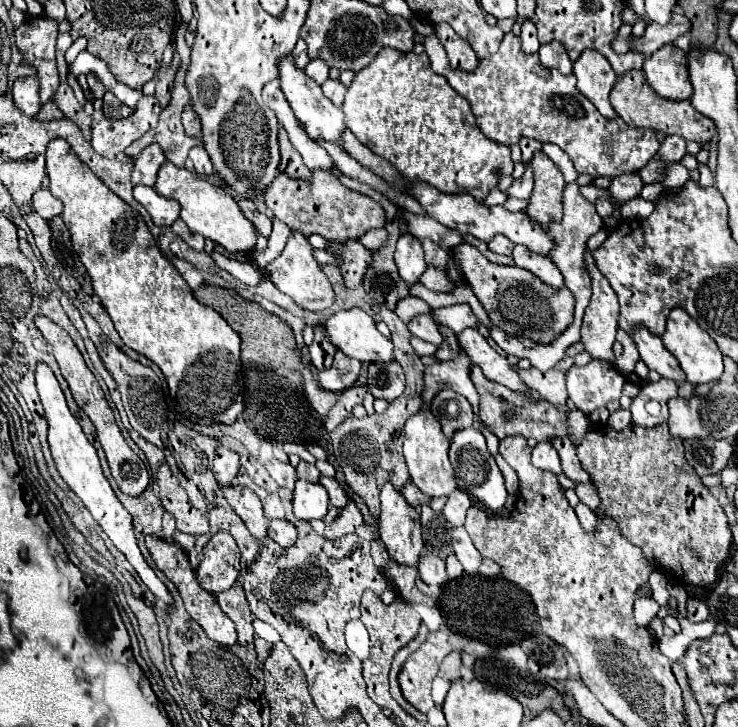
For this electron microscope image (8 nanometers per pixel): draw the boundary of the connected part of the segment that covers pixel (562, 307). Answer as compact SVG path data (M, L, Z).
M467 242L453 248L451 254L461 268L461 276L465 278L477 300L487 310L491 322L497 324L505 334L531 338L539 344L547 344L553 342L573 322L575 300L565 286L549 288L523 268L491 264L475 246Z

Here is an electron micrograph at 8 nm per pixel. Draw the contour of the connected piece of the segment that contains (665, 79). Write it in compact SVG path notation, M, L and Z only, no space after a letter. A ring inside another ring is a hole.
M665 44L661 50L651 54L643 72L651 88L669 100L687 100L691 98L691 82L687 74L687 54L673 44Z

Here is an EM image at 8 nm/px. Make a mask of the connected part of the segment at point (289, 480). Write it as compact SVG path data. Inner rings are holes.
M277 462L277 468L275 468L275 472L271 474L271 478L273 478L279 486L289 488L289 490L293 490L293 484L295 484L295 480L297 480L295 468L293 468L289 462L287 462L287 464Z

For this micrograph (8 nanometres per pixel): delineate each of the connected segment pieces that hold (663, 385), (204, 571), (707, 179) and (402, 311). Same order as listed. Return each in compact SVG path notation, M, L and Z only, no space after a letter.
M667 378L643 386L631 404L633 424L651 428L651 426L659 426L661 422L667 422L669 420L667 402L677 396L679 396L677 384Z
M217 532L203 550L203 562L197 568L197 582L203 590L219 594L229 590L239 576L239 548L231 534Z
M699 164L697 170L699 170L699 184L701 184L703 188L715 184L715 174L713 174L713 170L711 170L707 164Z
M405 298L397 304L397 316L399 318L415 318L417 314L427 314L431 312L431 306L427 302L423 302L421 298Z

